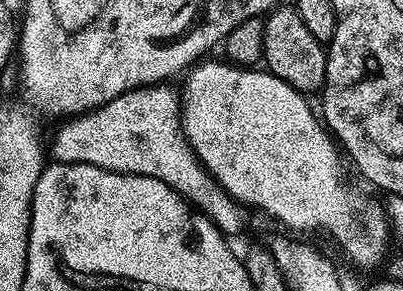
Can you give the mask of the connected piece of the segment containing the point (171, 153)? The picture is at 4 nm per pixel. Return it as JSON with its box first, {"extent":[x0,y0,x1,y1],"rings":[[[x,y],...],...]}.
{"extent":[49,84,252,236],"rings":[[[171,84],[143,86],[140,90],[128,90],[126,94],[109,100],[109,104],[98,106],[96,110],[88,110],[86,114],[72,117],[62,123],[63,127],[55,134],[55,143],[49,146],[57,162],[84,162],[113,174],[136,174],[149,176],[153,180],[161,180],[161,184],[169,184],[194,209],[205,215],[211,223],[225,236],[239,234],[247,226],[252,211],[244,206],[225,188],[221,188],[218,180],[212,176],[195,155],[195,149],[189,144],[187,133],[183,130],[181,98]]]}

